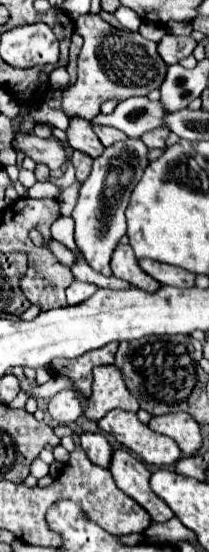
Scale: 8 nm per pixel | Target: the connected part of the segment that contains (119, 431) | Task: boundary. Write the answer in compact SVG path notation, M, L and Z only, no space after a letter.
M113 409L99 421L99 427L111 427L107 433L111 433L121 445L125 445L149 465L171 467L181 459L181 449L177 443L151 431L137 419L135 413Z

